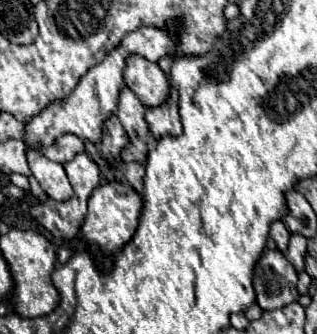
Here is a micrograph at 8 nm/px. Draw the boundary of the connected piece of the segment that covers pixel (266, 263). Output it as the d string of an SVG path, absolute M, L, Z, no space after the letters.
M279 248L263 250L253 270L253 288L263 310L275 310L299 298L297 270Z

